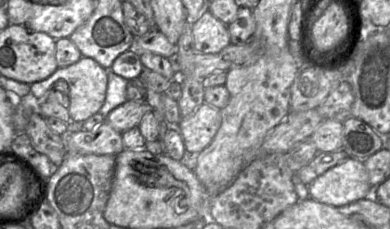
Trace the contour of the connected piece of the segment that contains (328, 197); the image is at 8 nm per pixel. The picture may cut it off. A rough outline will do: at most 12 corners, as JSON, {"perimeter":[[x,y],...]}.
{"perimeter":[[348,157],[318,176],[310,198],[340,207],[371,196],[364,162]]}

